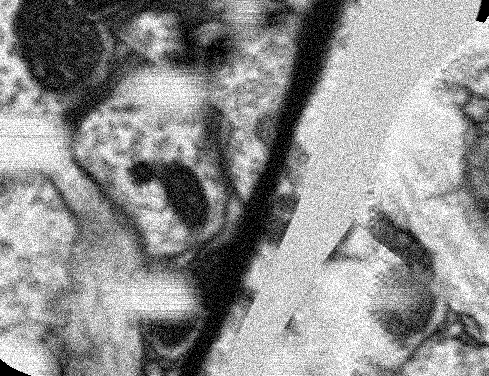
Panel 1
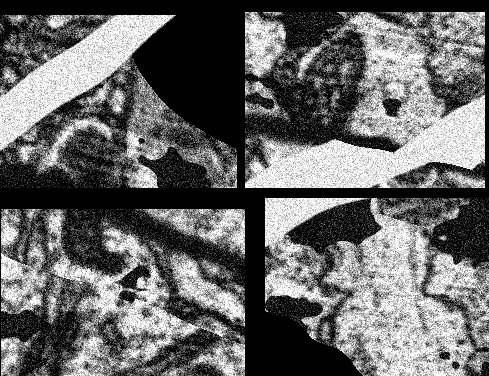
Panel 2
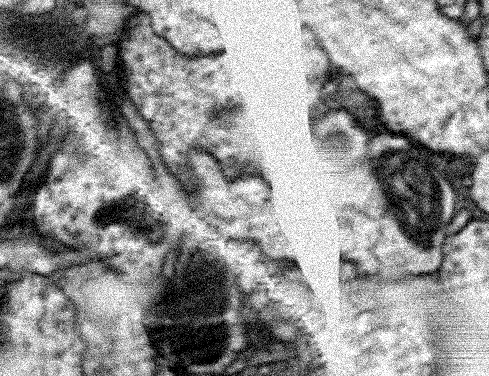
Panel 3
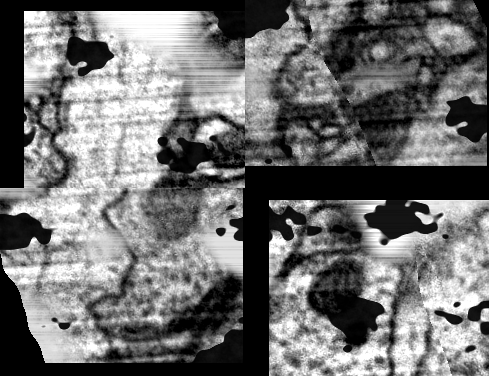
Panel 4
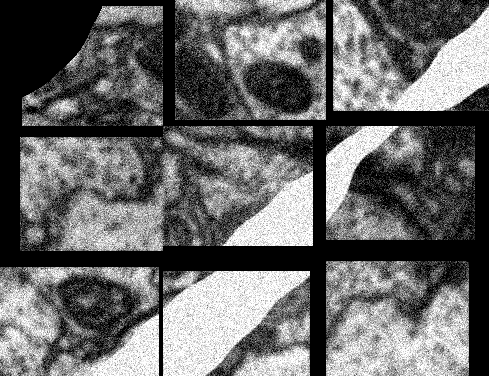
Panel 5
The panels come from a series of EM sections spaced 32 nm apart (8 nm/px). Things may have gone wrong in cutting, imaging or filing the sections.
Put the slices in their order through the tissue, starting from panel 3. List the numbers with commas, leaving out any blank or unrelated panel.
3, 2, 1, 5, 4

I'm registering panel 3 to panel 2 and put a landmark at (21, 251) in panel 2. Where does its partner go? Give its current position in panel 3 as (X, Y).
(150, 150)

